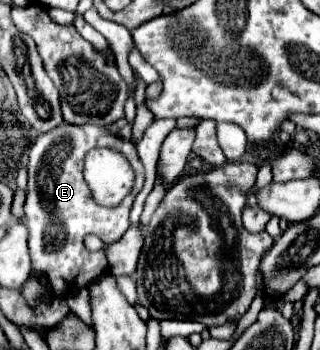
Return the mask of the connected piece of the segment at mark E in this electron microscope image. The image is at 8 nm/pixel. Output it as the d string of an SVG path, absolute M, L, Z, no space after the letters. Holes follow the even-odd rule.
M61 123L53 131L47 131L37 137L29 151L29 181L27 181L27 201L25 201L25 223L29 231L29 251L33 269L47 275L47 281L55 293L55 297L63 297L79 287L87 287L97 275L109 269L105 249L95 253L87 251L83 245L85 235L97 235L105 245L119 241L129 229L129 211L133 207L135 195L141 191L145 181L145 171L139 161L137 149L131 141L123 141L119 135L107 131L105 125L73 125ZM93 147L117 147L117 151L125 151L129 163L135 169L135 187L123 199L121 207L97 207L93 197L89 195L89 187L85 187L85 179L81 175L83 159L87 151Z

